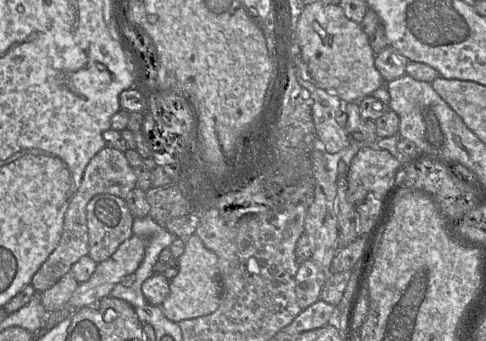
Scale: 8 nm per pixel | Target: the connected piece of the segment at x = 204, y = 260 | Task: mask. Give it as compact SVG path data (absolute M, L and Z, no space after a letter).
M195 232L188 237L178 262L179 272L169 280L169 294L160 305L163 314L169 320L178 323L213 313L222 302L223 294L216 254L204 245Z

